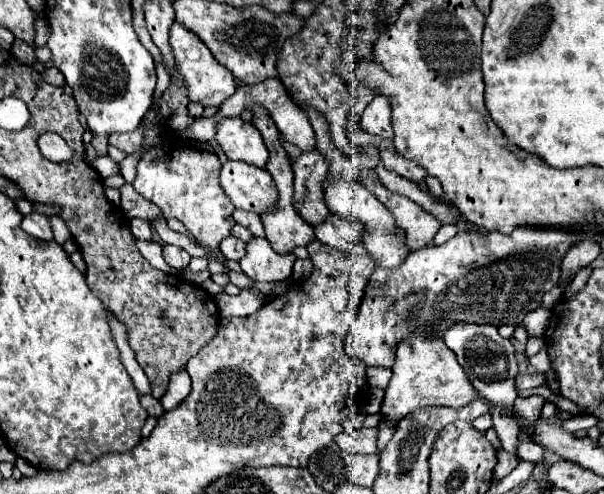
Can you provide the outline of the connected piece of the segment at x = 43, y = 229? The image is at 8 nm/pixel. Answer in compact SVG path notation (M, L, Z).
M31 213L31 215L27 215L27 217L23 219L21 227L23 227L29 235L33 235L33 237L37 237L37 239L41 239L41 241L51 241L51 239L53 239L51 221L49 221L47 215Z

